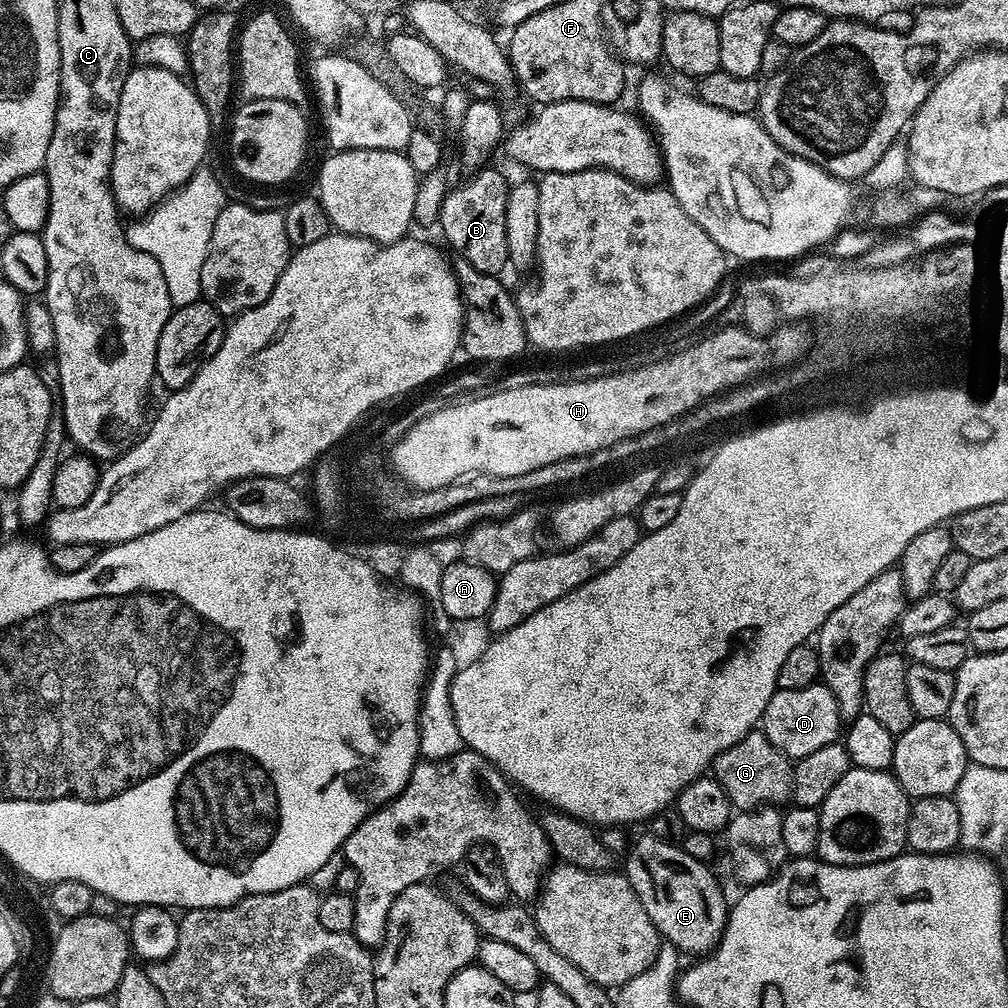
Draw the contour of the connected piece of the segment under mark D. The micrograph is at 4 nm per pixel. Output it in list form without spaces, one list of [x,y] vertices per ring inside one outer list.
[[[817,682],[798,690],[777,690],[764,711],[762,730],[778,751],[797,761],[806,754],[814,754],[814,750],[822,750],[822,746],[837,743],[842,736],[842,717],[827,684]]]

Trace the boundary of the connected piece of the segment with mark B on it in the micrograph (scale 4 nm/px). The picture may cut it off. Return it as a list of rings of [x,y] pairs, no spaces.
[[[481,167],[473,171],[472,176],[465,184],[460,184],[457,188],[449,187],[441,204],[438,228],[444,231],[444,236],[448,239],[448,244],[457,253],[459,259],[470,262],[474,270],[489,274],[503,273],[503,268],[509,267],[508,251],[506,250],[506,198],[510,187],[510,180],[507,180],[496,168]]]

